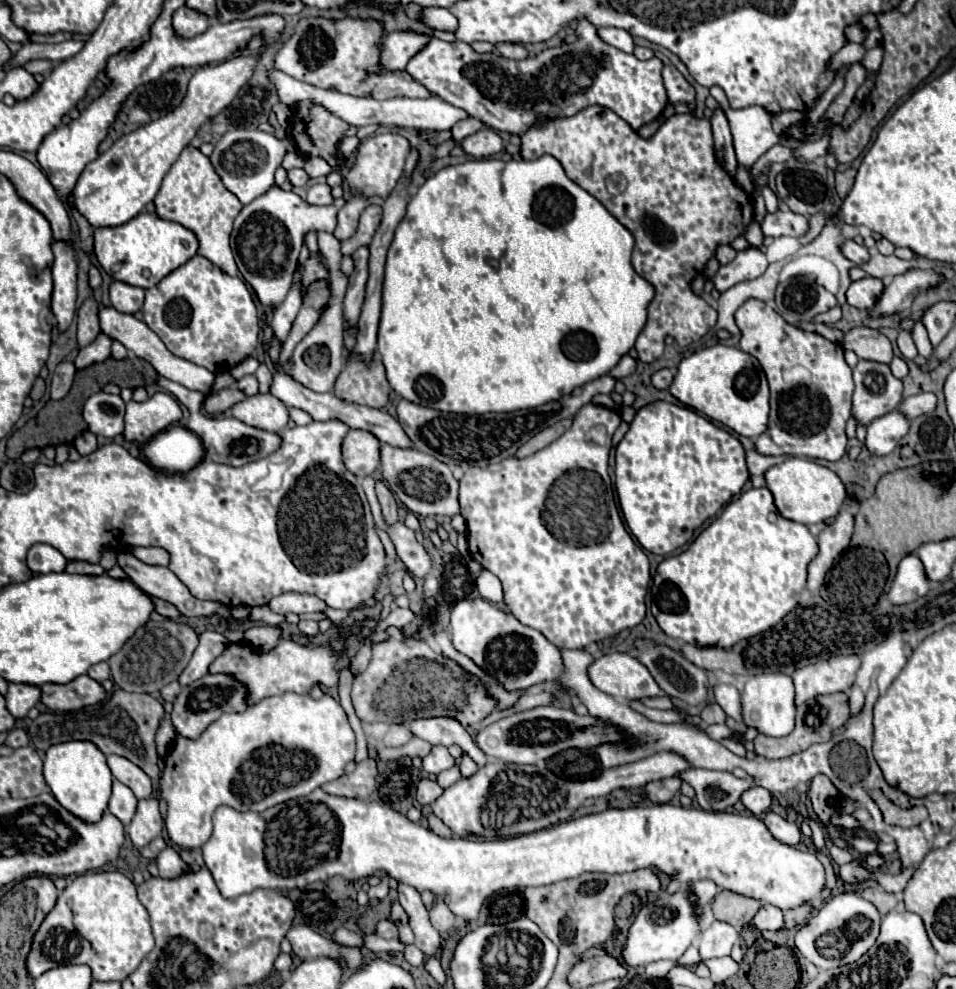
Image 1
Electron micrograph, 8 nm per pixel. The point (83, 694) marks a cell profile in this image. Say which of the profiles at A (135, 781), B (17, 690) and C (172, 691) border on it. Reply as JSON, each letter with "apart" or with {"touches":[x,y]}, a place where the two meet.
{"A":"apart","B":{"touches":[39,695]},"C":"apart"}

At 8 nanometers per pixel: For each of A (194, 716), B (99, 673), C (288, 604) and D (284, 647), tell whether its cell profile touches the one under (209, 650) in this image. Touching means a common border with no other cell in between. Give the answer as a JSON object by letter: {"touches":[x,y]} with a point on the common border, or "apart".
{"A":{"touches":[194,680]},"B":"apart","C":"apart","D":{"touches":[215,657]}}

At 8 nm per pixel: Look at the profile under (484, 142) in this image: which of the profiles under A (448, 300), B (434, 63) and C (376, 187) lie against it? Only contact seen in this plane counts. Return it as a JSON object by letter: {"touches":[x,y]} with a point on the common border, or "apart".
{"A":{"touches":[484,158]},"B":{"touches":[490,127]},"C":"apart"}

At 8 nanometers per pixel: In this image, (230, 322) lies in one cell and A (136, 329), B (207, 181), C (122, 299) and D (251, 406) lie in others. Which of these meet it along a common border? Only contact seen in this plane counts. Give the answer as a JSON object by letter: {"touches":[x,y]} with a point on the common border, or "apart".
{"A":{"touches":[174,353]},"B":{"touches":[218,266]},"C":{"touches":[143,298]},"D":"apart"}

